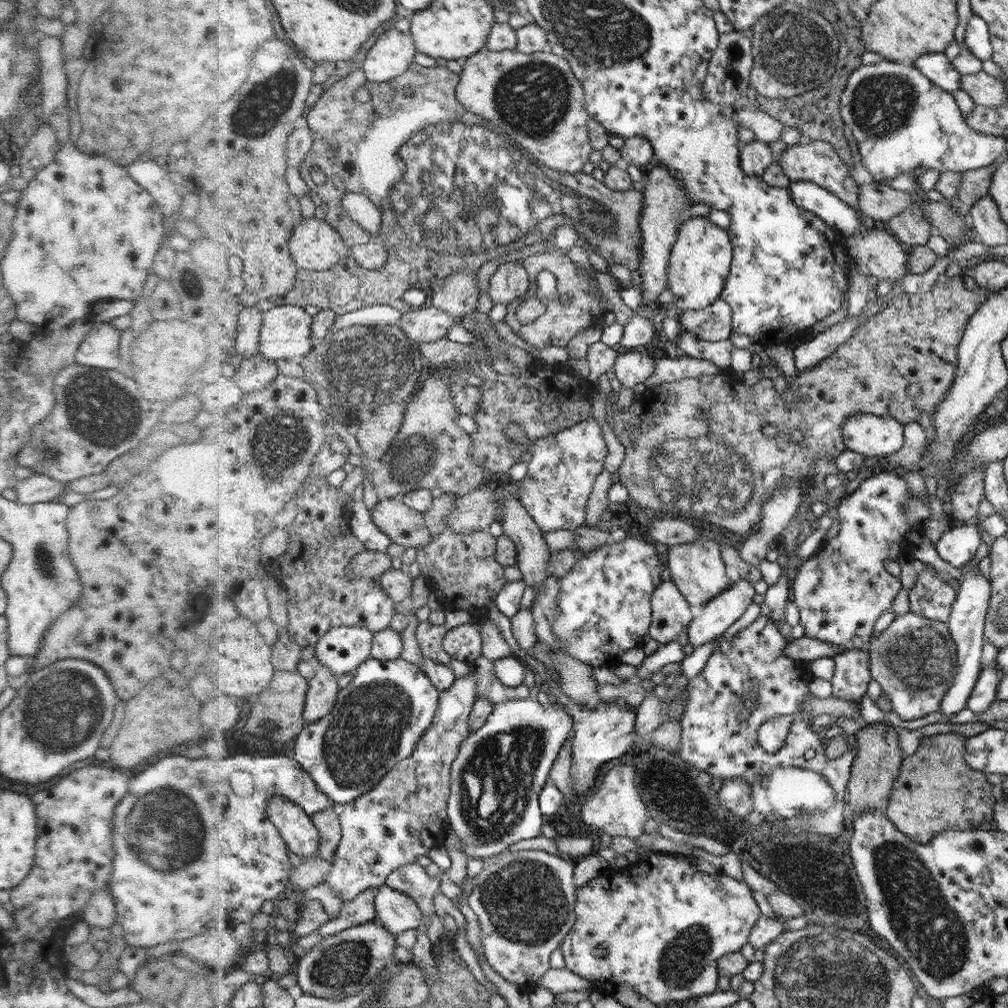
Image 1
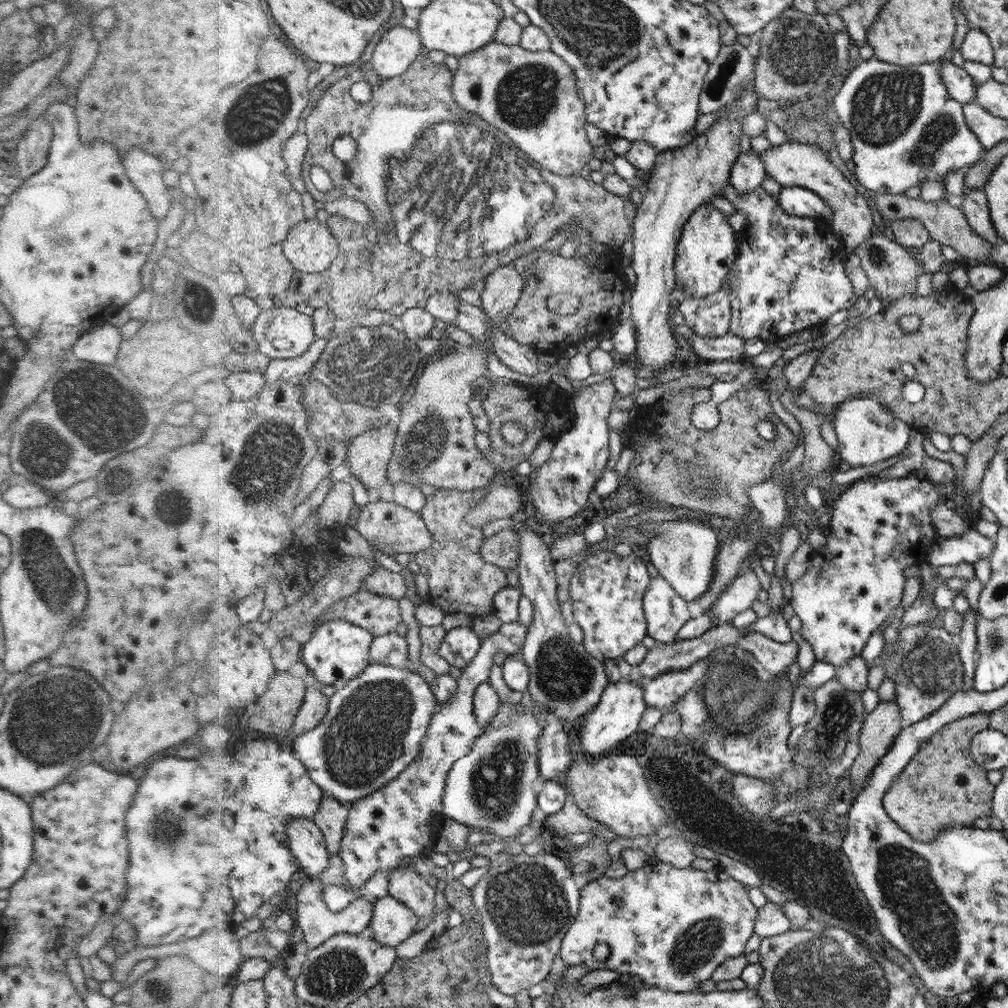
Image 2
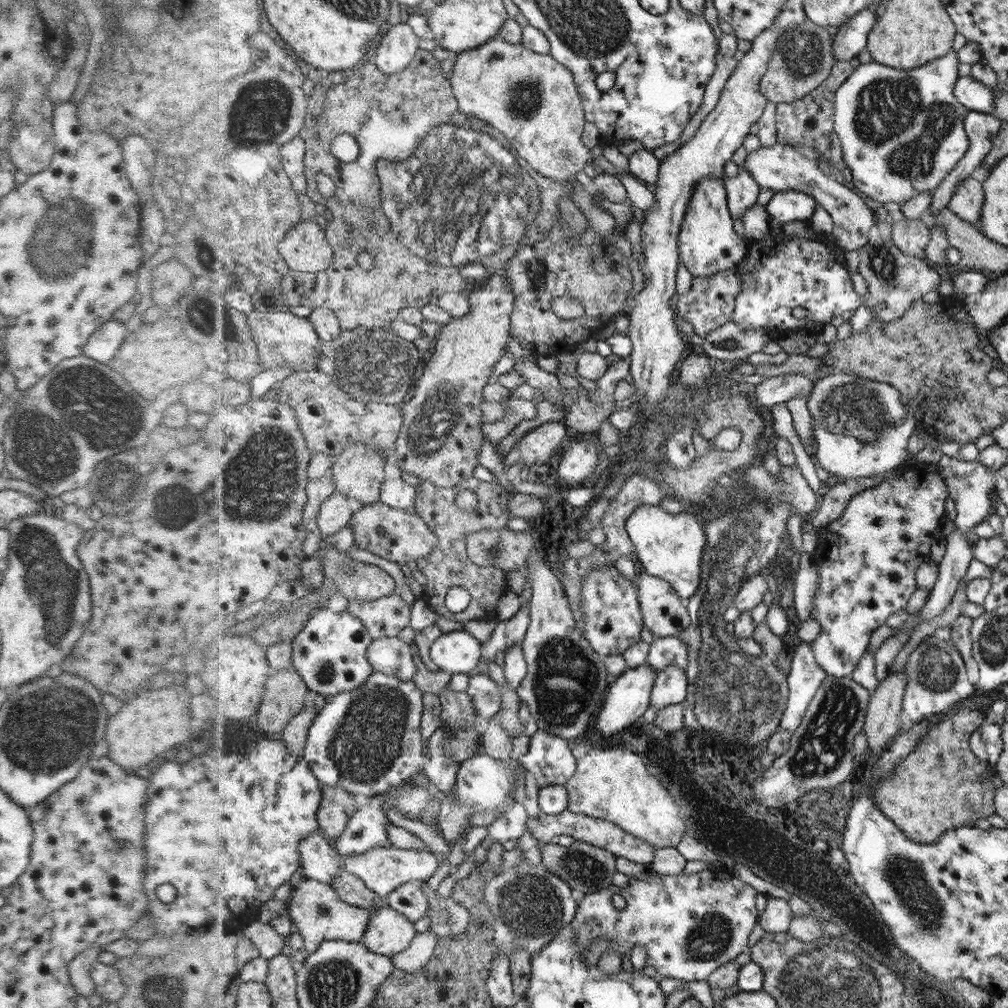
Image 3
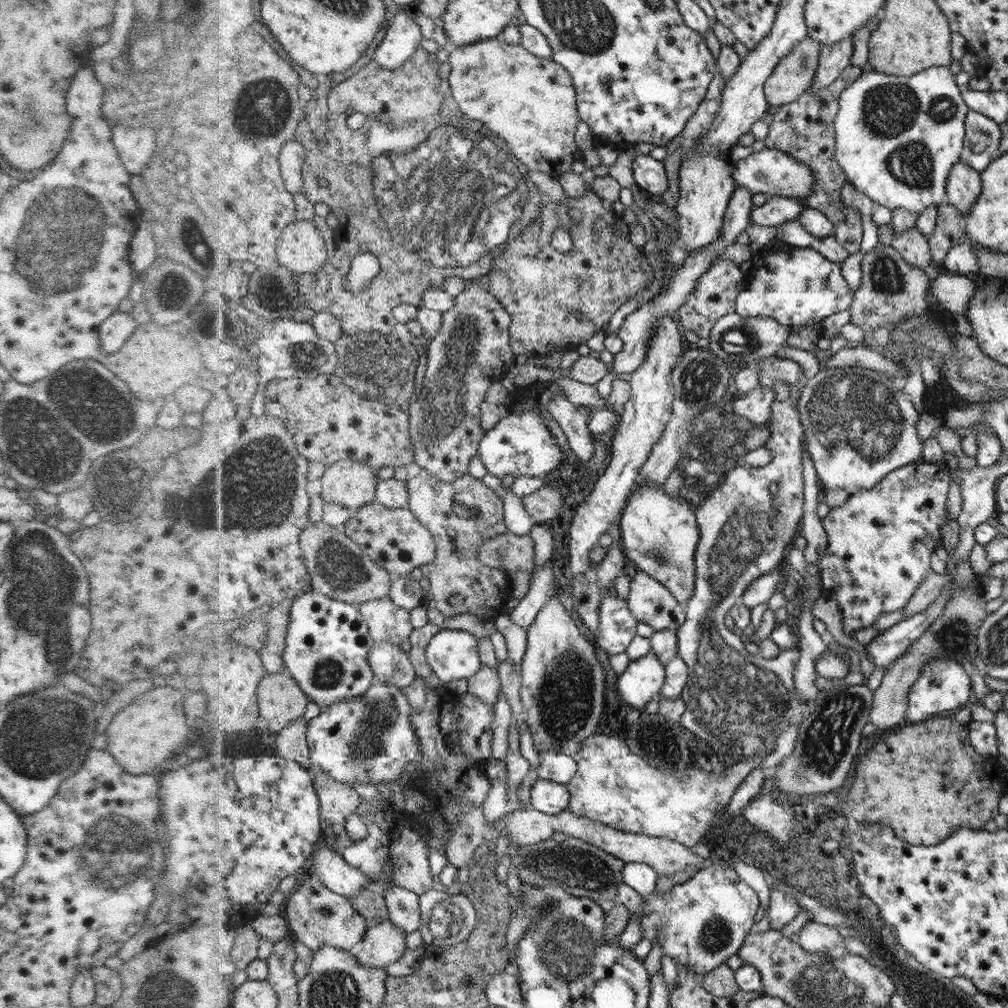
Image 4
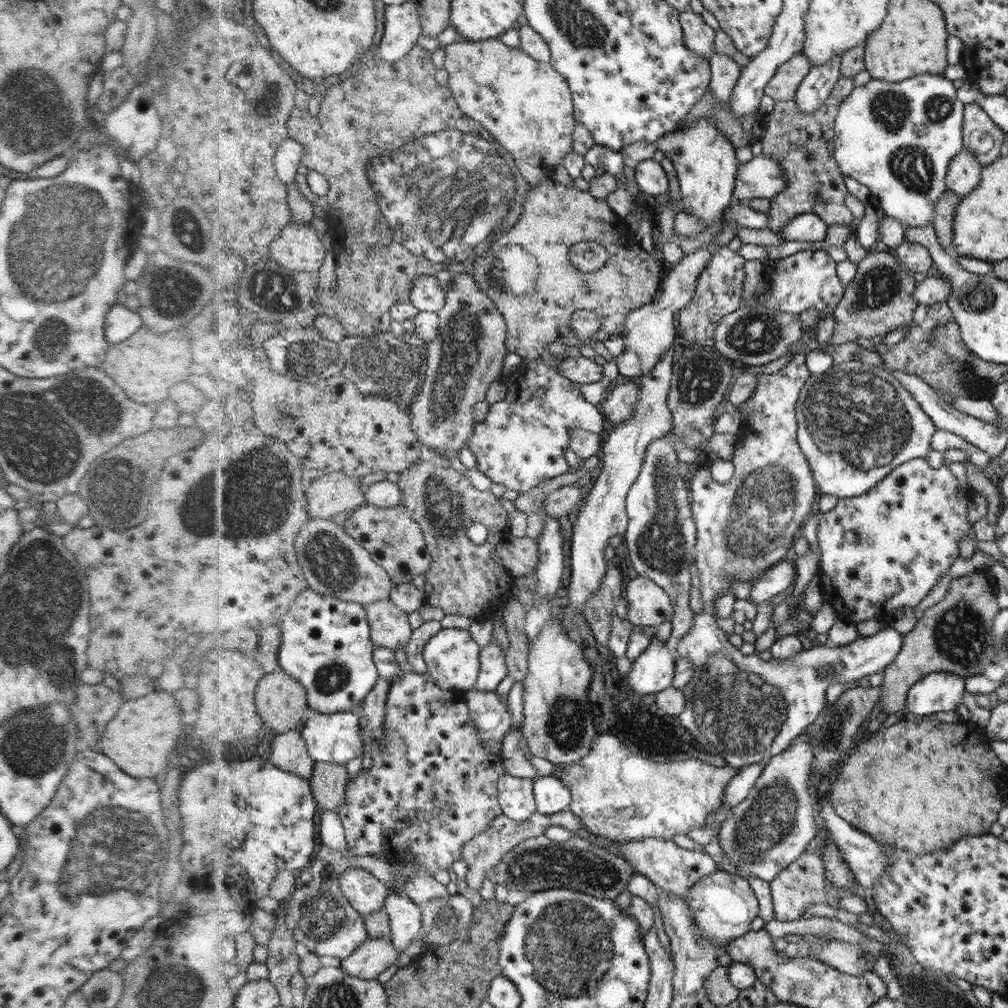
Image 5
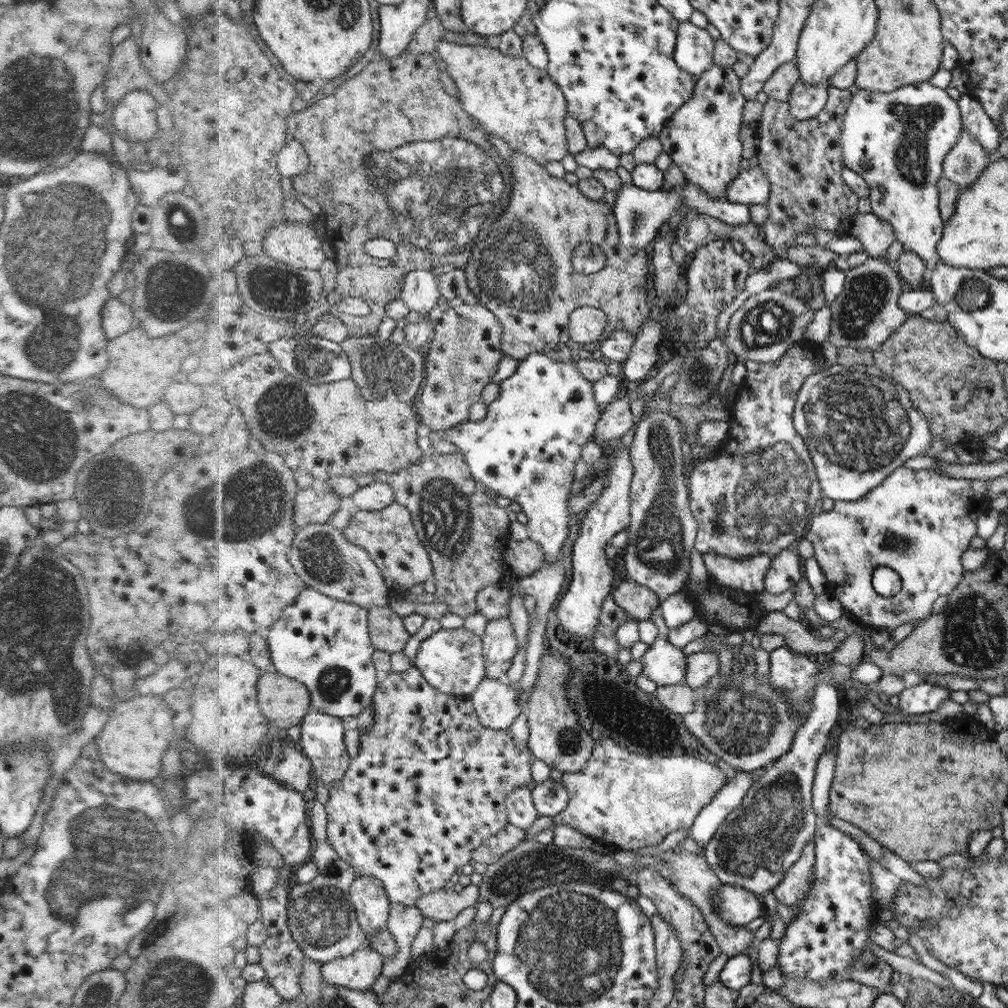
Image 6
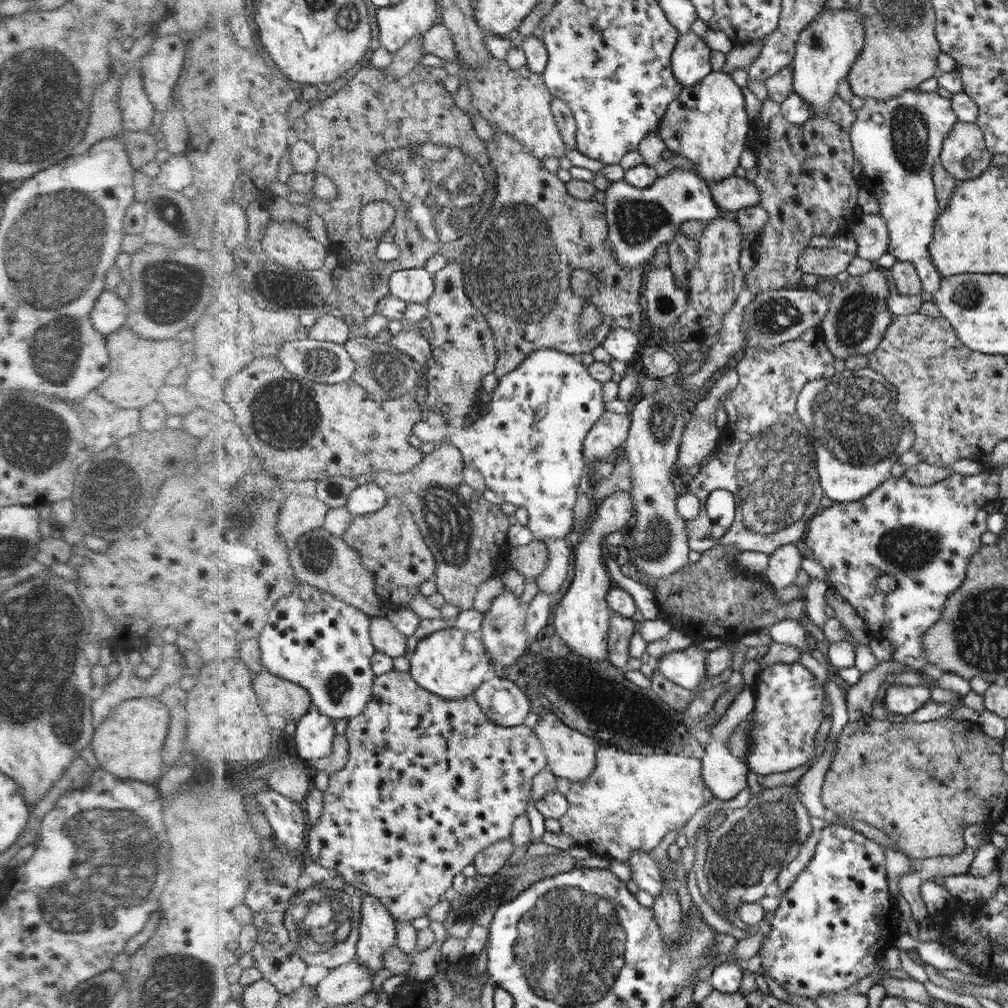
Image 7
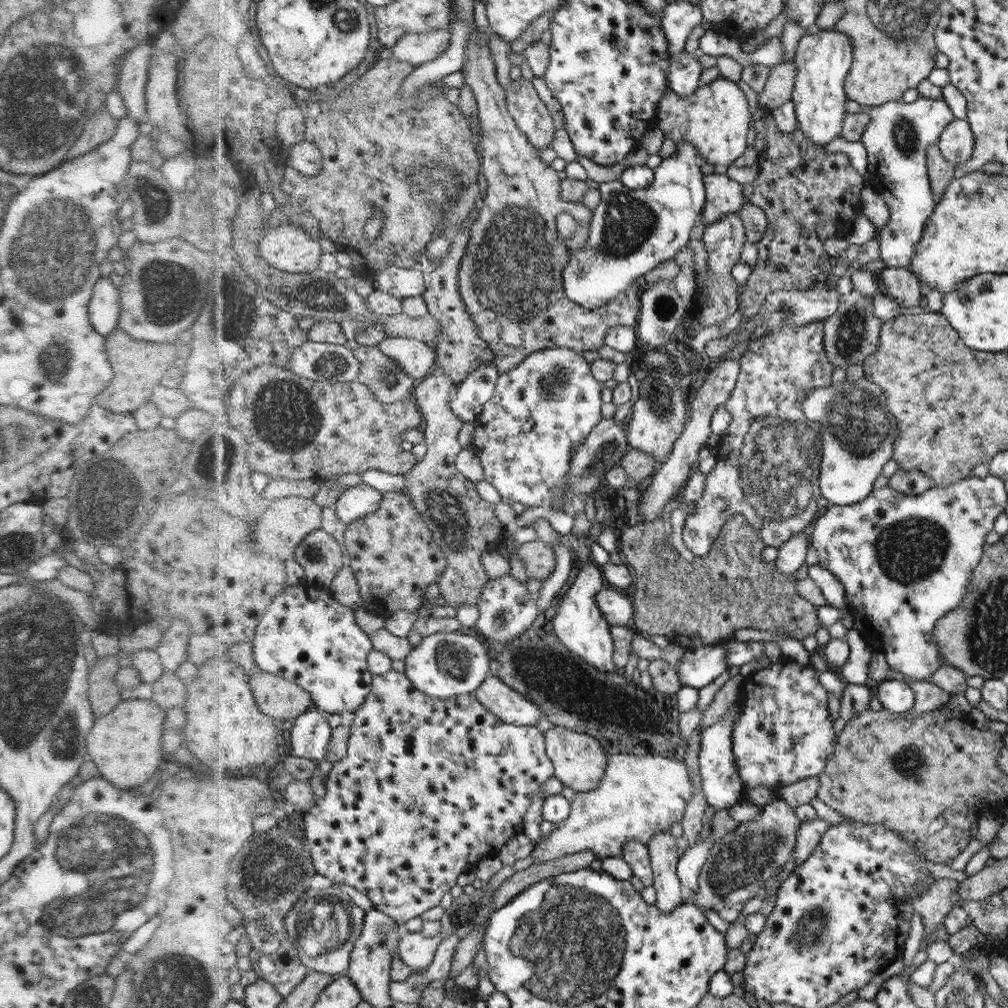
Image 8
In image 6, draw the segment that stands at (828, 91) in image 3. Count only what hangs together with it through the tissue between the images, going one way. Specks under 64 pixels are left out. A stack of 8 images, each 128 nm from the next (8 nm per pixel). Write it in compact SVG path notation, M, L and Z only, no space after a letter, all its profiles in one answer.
M830 84L828 104L825 108L816 117L800 121L791 115L788 101L775 101L769 98L763 104L760 126L758 126L760 144L757 157L758 165L771 182L771 193L766 202L769 217L763 222L761 228L767 245L775 252L774 259L782 260L787 254L786 248L794 244L798 234L807 232L806 228L821 228L834 235L840 226L849 229L850 218L858 212L858 196L842 180L844 154L841 148L840 127L843 125L843 116L852 97L848 89L838 89Z

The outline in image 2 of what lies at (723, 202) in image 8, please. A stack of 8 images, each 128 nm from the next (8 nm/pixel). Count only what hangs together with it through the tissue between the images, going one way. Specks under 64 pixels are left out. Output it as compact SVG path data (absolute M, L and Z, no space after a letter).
M788 141L778 146L764 150L759 154L765 166L767 176L776 180L783 187L798 186L807 188L815 192L822 200L827 202L831 208L833 218L829 222L829 227L835 235L839 244L843 244L848 249L854 249L861 242L864 242L873 234L875 223L872 212L868 208L868 202L858 194L858 190L832 166L826 158L826 153L820 146Z

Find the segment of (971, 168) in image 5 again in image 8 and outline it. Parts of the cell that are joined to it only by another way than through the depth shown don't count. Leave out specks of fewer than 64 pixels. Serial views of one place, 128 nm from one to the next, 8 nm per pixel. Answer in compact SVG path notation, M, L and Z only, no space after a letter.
M958 117L950 121L946 127L937 145L942 156L958 168L972 156L974 133L972 133L967 119Z

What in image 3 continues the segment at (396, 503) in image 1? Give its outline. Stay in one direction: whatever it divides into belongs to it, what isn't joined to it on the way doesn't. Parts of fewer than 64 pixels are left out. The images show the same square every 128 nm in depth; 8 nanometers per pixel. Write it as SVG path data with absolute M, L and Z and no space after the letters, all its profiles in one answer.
M382 500L358 507L349 526L353 529L359 547L396 563L428 559L440 542L433 527L420 513L394 507Z

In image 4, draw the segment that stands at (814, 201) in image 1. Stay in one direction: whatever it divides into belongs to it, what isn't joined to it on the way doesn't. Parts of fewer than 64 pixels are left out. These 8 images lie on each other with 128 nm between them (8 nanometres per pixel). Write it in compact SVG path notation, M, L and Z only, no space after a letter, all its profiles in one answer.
M772 196L762 206L755 206L749 217L754 224L778 227L787 220L794 221L804 209L800 196Z

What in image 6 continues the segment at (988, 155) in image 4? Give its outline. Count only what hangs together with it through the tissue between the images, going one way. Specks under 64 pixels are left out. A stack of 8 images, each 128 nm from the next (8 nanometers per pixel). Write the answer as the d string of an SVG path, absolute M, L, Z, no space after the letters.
M966 92L958 100L961 105L962 122L965 123L965 130L972 134L976 140L988 151L988 154L995 159L998 157L998 146L1002 137L996 131L993 120L986 114L982 103L974 96Z

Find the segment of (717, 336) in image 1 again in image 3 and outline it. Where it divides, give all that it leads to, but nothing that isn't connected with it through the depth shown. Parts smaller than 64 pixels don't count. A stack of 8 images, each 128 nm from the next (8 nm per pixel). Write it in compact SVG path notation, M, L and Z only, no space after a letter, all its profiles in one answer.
M726 269L712 277L693 277L691 289L681 294L676 306L680 319L692 324L694 333L705 338L712 330L722 326L722 323L732 320L735 300L740 294L742 281L736 269Z

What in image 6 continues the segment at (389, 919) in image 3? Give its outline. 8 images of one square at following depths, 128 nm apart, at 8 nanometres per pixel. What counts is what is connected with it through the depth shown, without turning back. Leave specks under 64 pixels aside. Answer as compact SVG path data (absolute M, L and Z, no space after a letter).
M368 945L348 958L324 964L325 982L356 990L373 990L382 977L385 963L386 957Z

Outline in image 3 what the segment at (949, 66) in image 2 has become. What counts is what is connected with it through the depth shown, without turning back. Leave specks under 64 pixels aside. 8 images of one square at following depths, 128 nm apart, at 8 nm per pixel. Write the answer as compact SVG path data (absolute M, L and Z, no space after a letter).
M971 75L958 78L954 92L961 103L972 111L991 115L996 112L995 90Z

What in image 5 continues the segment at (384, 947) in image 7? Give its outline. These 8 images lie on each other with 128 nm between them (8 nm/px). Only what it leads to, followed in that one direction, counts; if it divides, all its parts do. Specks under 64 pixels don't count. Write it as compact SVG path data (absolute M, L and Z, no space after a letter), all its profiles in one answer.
M354 866L340 878L344 894L365 917L383 910L387 898L392 894L392 890L380 878L362 868Z

